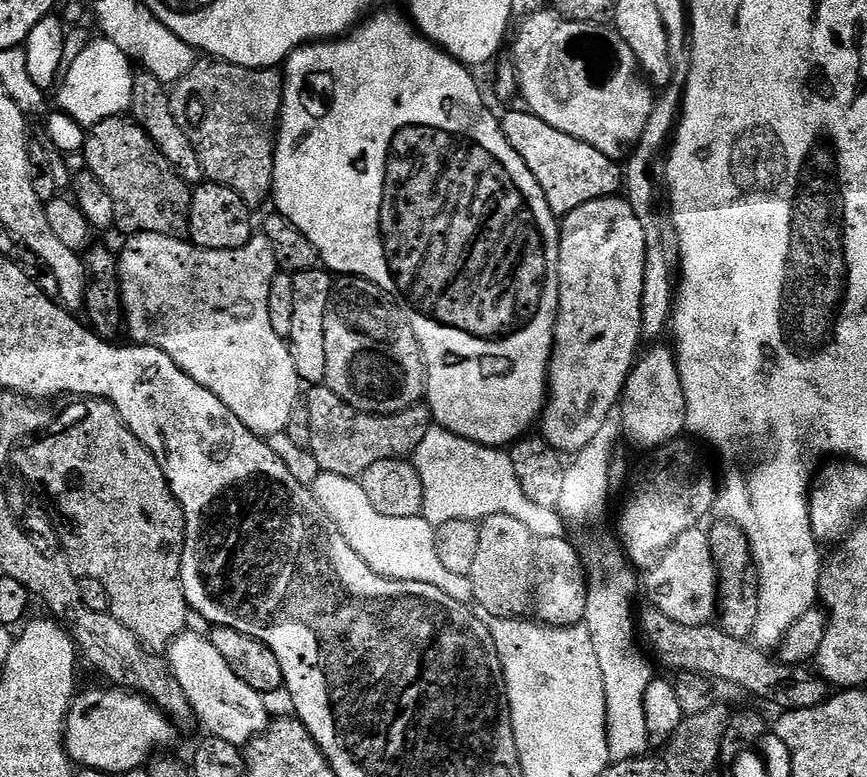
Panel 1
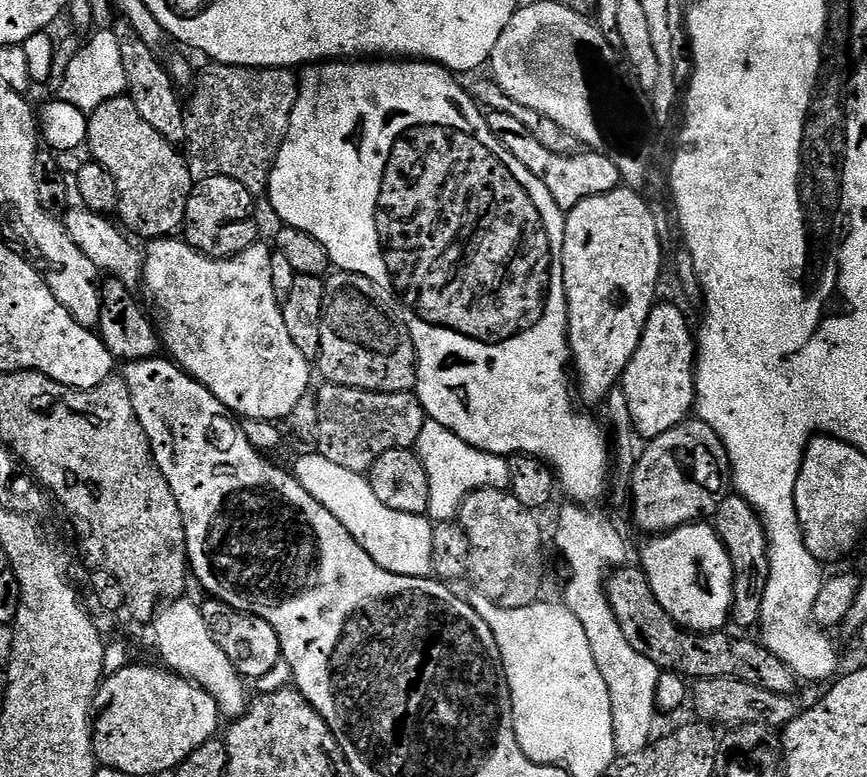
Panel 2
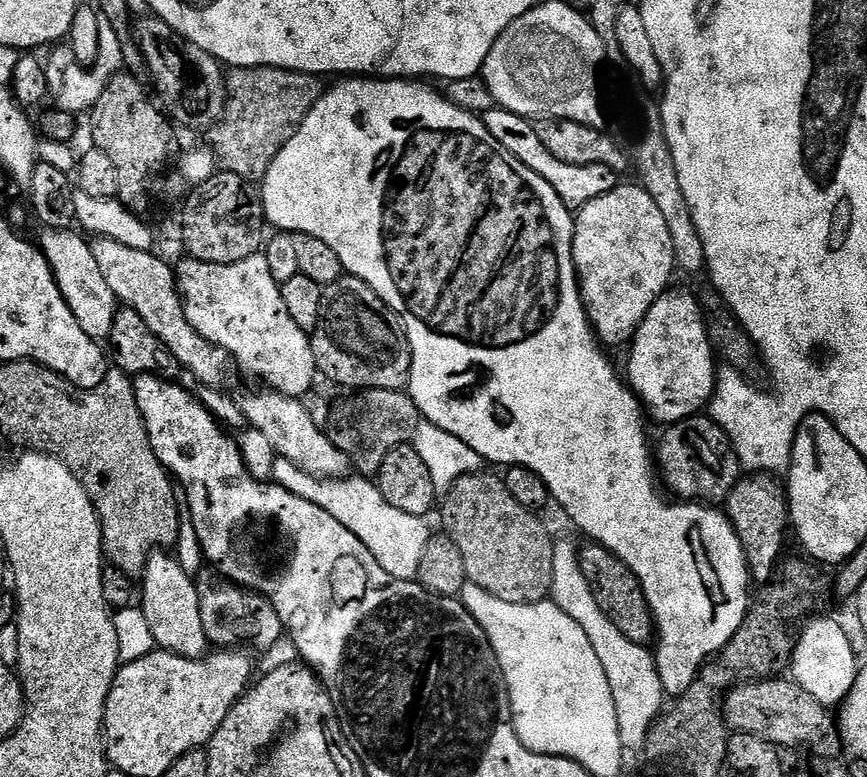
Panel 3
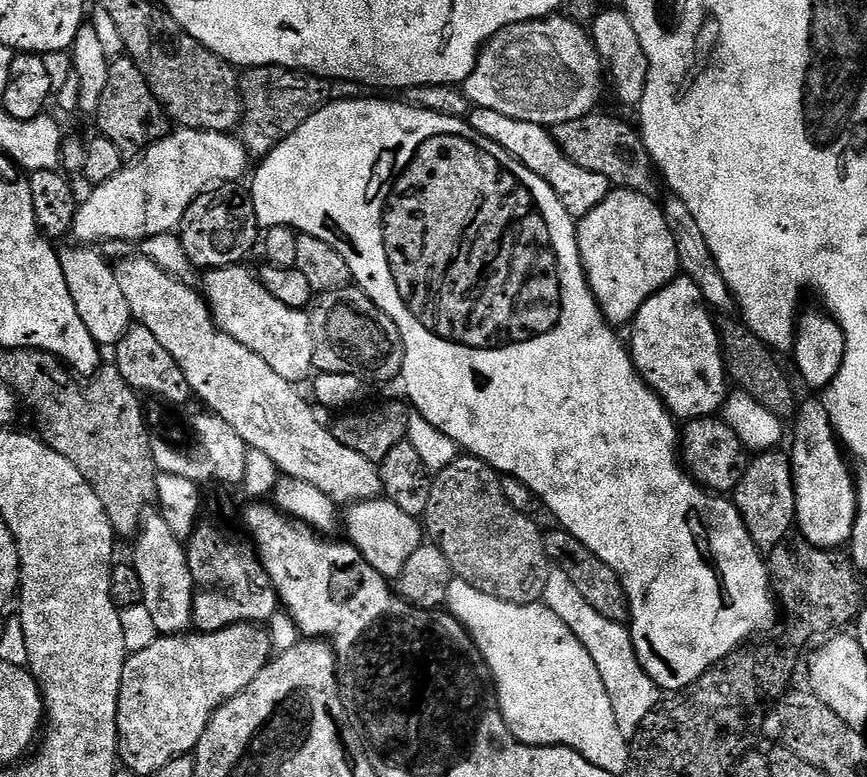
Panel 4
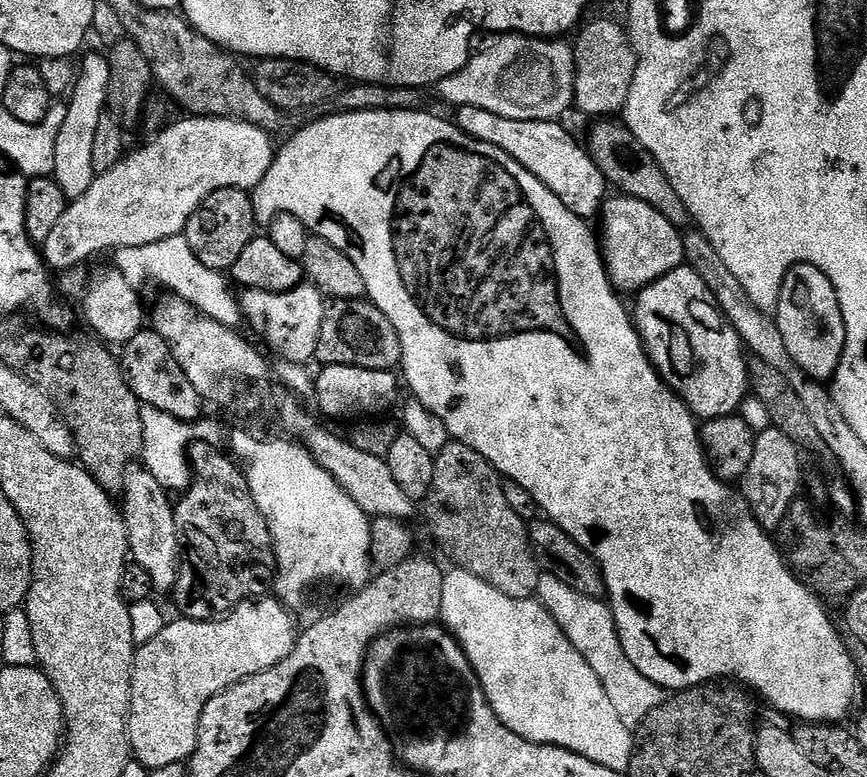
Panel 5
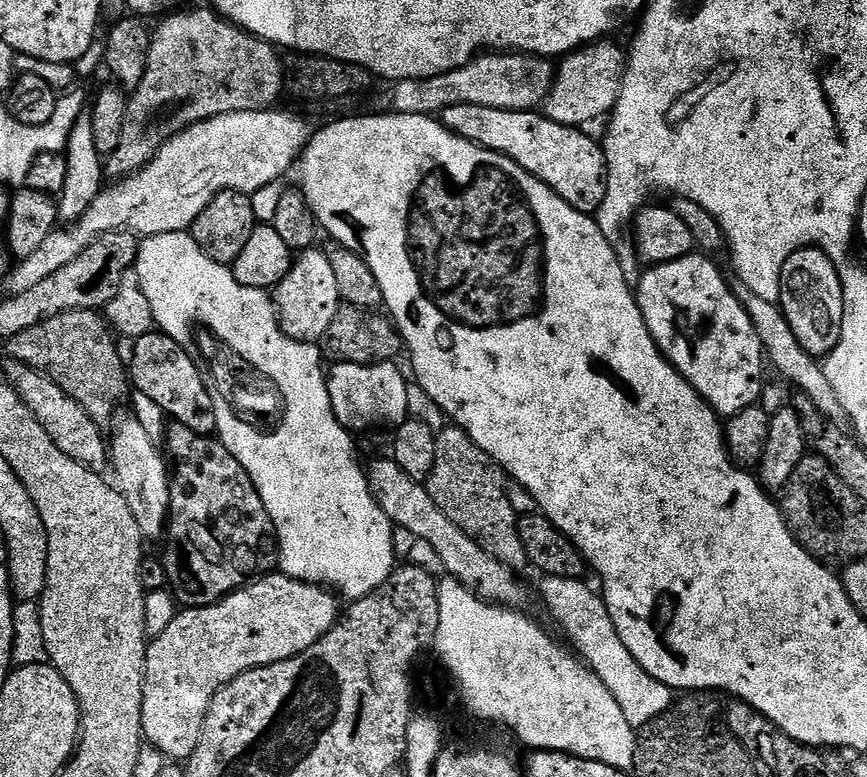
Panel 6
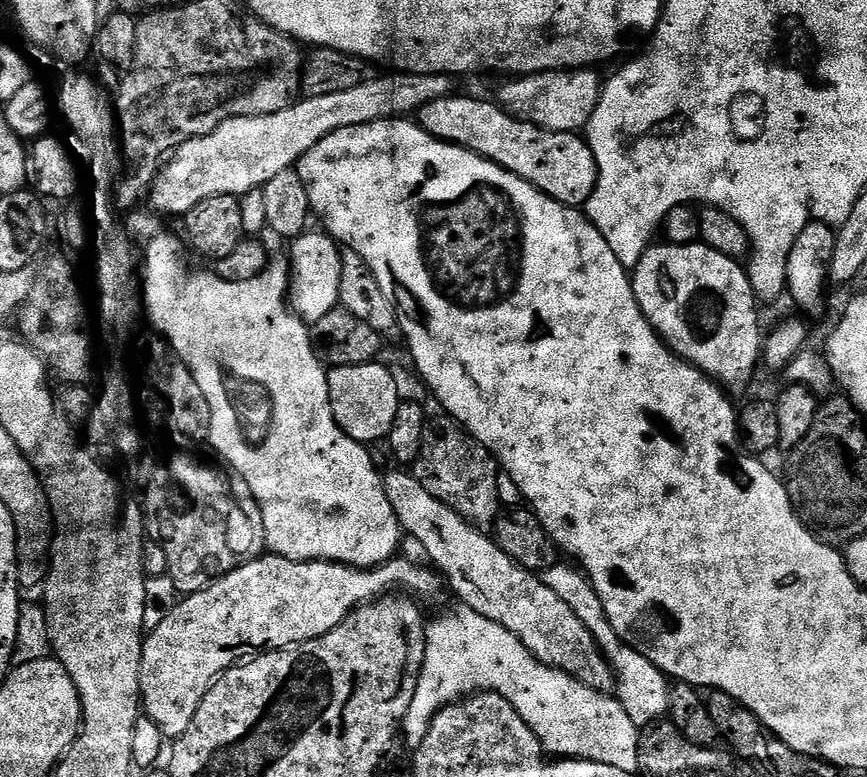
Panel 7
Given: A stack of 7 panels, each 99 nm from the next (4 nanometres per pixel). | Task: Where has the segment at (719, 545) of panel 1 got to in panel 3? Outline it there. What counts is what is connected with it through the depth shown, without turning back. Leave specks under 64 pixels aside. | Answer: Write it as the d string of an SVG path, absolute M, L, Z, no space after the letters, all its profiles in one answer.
M768 474L745 475L737 480L726 501L726 515L742 542L751 579L755 583L757 580L761 586L767 585L773 579L781 563L780 551L784 548L784 535L789 535L790 532L786 488L781 481L779 484L776 480L779 479Z

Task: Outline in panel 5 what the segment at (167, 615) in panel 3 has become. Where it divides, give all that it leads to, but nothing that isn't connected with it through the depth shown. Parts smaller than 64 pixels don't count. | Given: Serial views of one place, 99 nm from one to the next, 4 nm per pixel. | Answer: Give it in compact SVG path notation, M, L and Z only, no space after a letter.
M129 471L122 489L122 512L128 522L128 551L131 559L146 574L150 574L150 582L157 593L171 593L176 587L176 575L180 572L180 535L176 529L176 509L173 501L168 501L169 493L158 484L157 479L148 471Z

